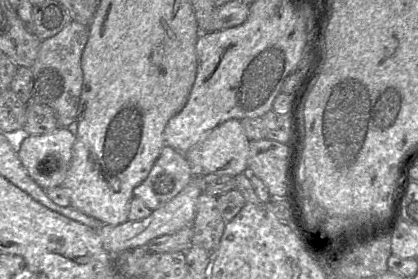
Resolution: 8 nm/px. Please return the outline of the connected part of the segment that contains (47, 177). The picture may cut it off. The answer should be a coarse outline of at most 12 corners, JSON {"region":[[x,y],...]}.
{"region":[[67,127],[18,150],[42,189],[62,186],[75,142]]}

